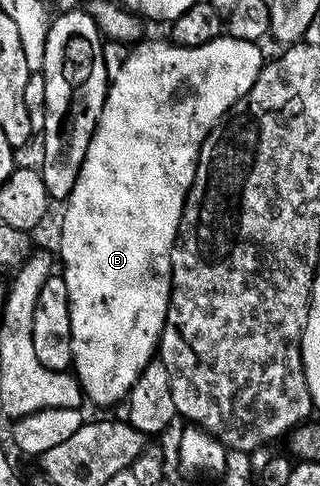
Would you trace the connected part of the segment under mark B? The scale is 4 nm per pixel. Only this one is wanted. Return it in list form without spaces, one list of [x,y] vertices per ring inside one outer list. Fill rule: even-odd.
[[[223,35],[218,41],[207,43],[203,47],[184,49],[168,40],[149,41],[138,44],[130,52],[123,64],[123,69],[111,77],[109,94],[103,107],[103,115],[97,124],[79,183],[69,196],[65,209],[65,222],[61,225],[60,264],[65,264],[63,276],[67,283],[67,295],[71,307],[71,343],[73,344],[73,368],[84,396],[97,405],[117,405],[128,398],[129,392],[139,383],[139,375],[158,356],[161,348],[161,336],[169,324],[169,304],[173,298],[173,247],[177,244],[177,232],[181,230],[181,220],[185,210],[185,200],[189,198],[191,187],[197,178],[197,161],[201,157],[201,148],[211,131],[232,114],[233,109],[255,87],[259,75],[265,70],[267,57],[261,54],[262,46],[255,41],[240,41]]]

